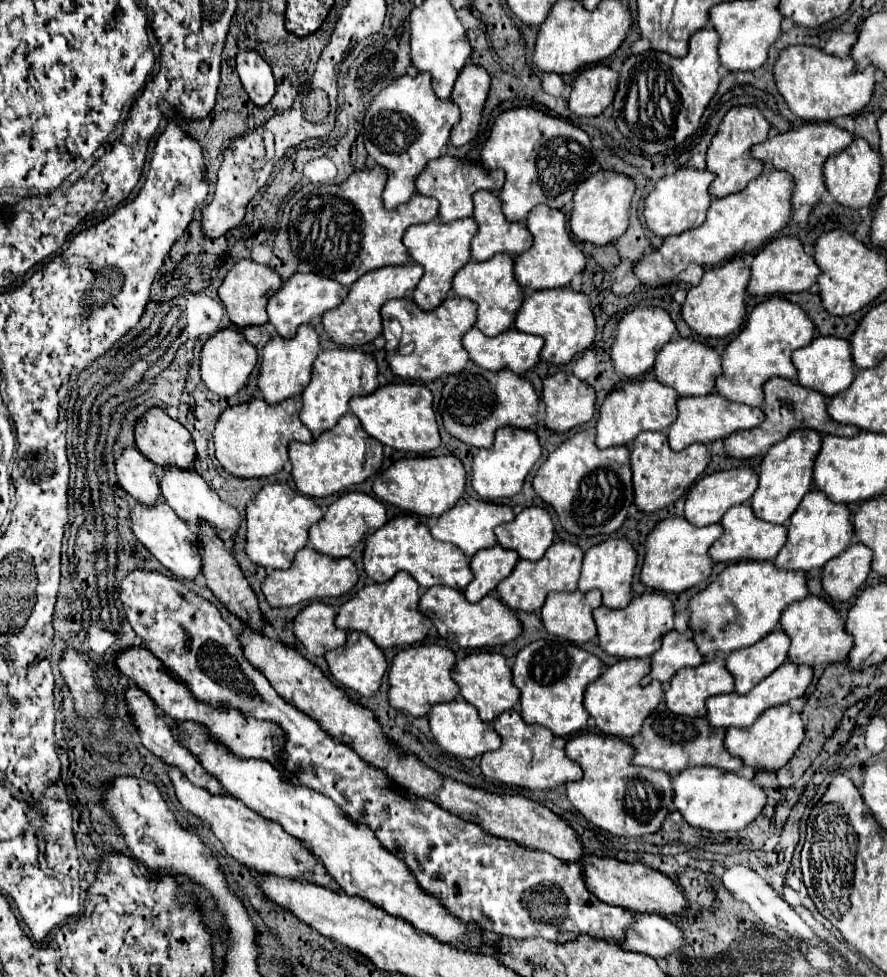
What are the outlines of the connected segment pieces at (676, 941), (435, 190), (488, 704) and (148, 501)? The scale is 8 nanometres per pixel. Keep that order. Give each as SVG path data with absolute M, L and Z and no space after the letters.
M634 912L634 922L624 932L620 948L630 952L642 952L646 956L666 956L678 952L682 948L682 932L670 920L650 914L650 912Z
M440 156L428 162L428 168L418 176L416 190L422 196L432 196L440 202L440 222L454 222L460 218L472 216L472 194L476 190L490 190L500 192L504 186L504 172L502 170L488 170L474 162L462 162L454 156Z
M480 652L462 658L452 670L452 680L460 686L462 698L478 708L478 714L484 722L492 722L502 712L514 708L520 700L520 690L512 684L512 668L498 652Z
M126 448L116 460L120 486L142 506L154 506L160 500L156 466L136 448Z

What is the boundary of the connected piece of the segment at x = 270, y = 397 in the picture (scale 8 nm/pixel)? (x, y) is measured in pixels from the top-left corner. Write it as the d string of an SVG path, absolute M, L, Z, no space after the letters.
M302 324L302 328L298 328L296 336L290 340L280 336L268 340L262 350L262 368L258 376L258 388L264 394L264 400L270 404L278 404L286 398L300 396L304 388L310 384L312 364L318 352L320 352L320 336L310 324Z

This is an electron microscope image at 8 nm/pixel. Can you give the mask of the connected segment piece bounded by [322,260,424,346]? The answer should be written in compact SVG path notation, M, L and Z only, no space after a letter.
M412 260L406 264L400 264L400 266L384 266L384 268L378 268L378 270L364 274L350 288L346 300L338 308L334 308L322 316L324 330L340 346L362 346L362 344L372 342L376 336L382 334L380 308L392 298L410 296L410 292L420 282L422 274L424 274L424 268Z

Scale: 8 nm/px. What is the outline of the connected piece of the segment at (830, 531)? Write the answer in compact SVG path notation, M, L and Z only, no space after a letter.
M812 490L804 496L800 508L792 514L788 522L788 542L778 552L774 564L784 570L812 570L824 566L828 560L838 556L848 548L854 538L854 524L850 518L850 508L846 504L836 504L824 496L820 490Z

